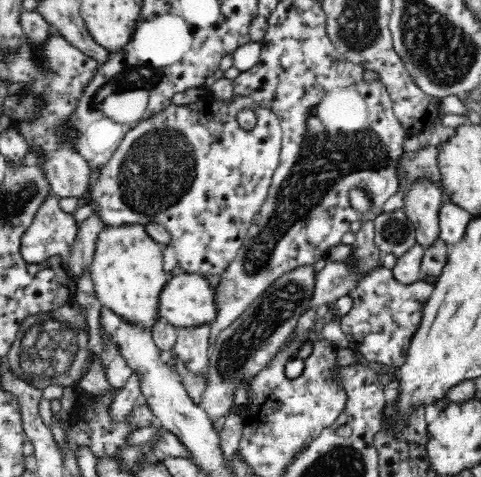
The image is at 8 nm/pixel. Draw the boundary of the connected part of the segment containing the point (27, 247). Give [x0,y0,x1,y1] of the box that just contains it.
[21,195,78,263]

